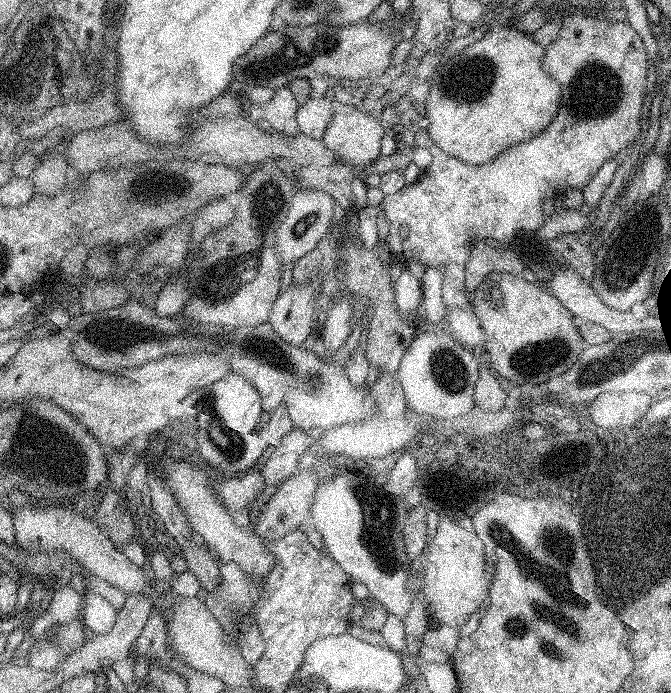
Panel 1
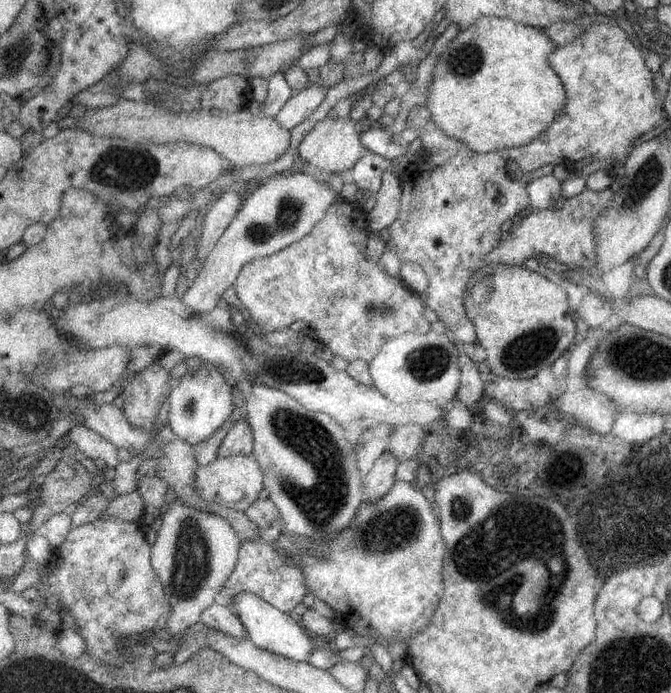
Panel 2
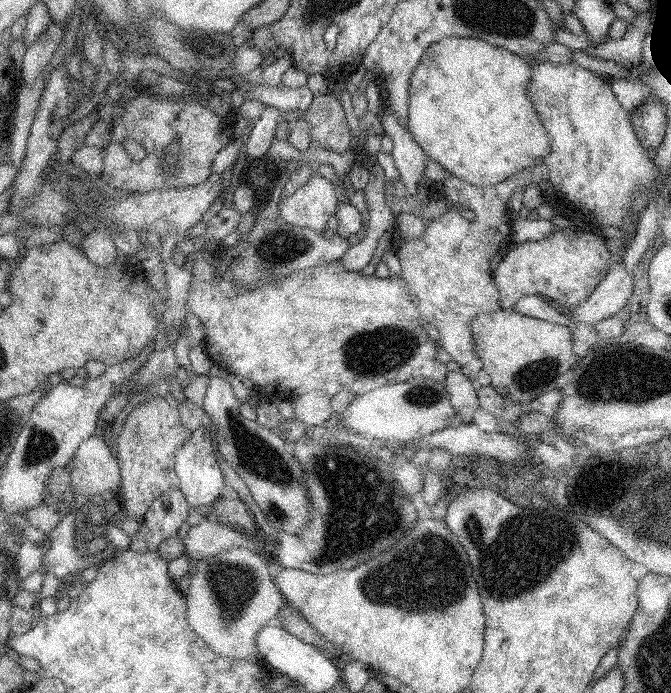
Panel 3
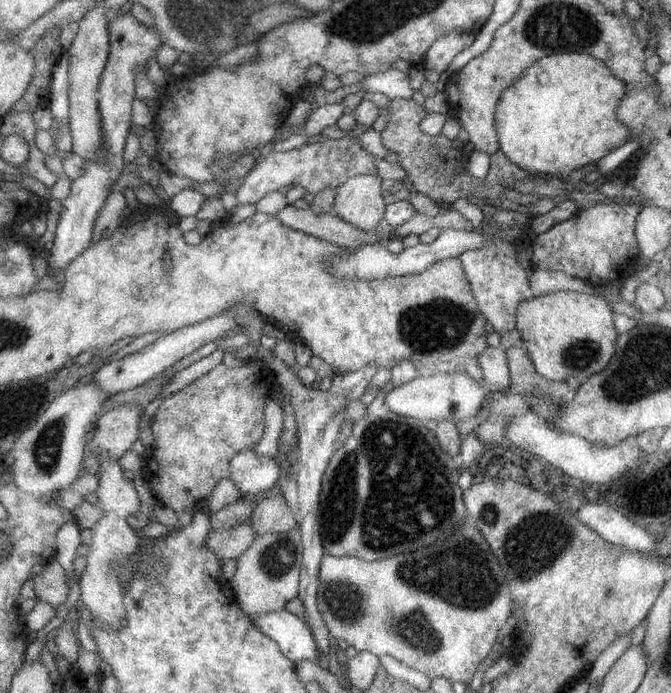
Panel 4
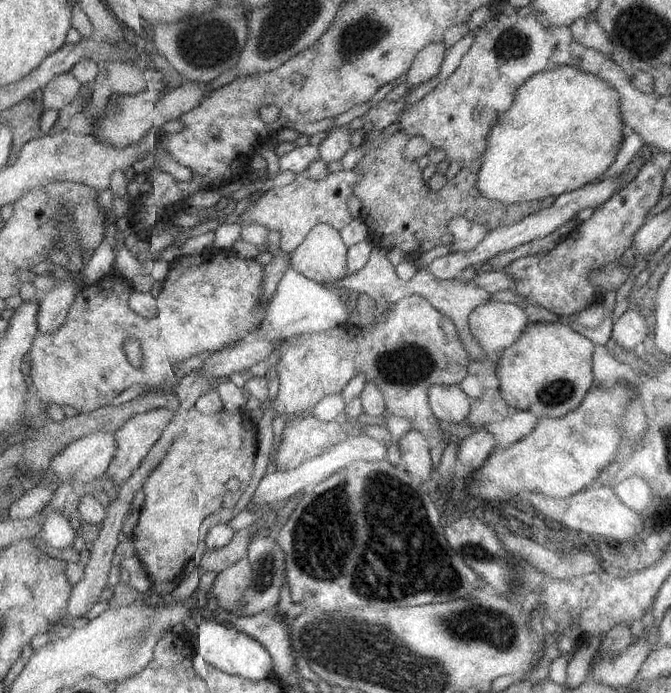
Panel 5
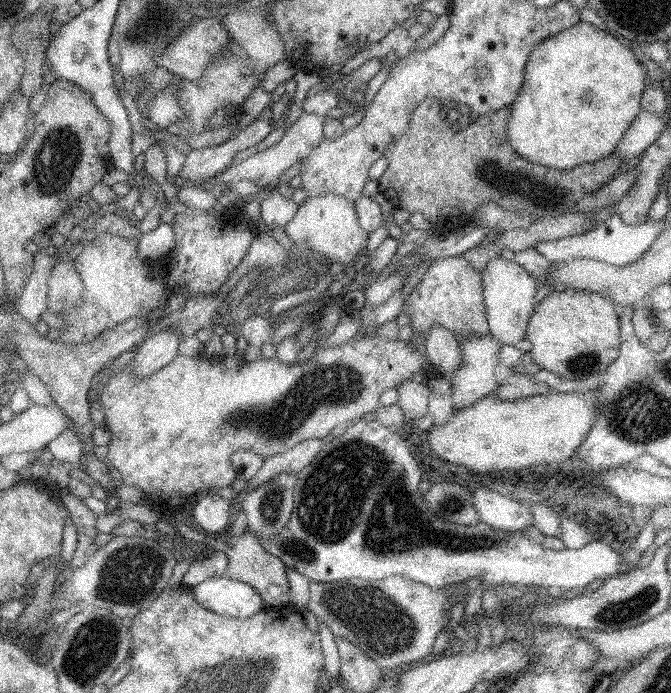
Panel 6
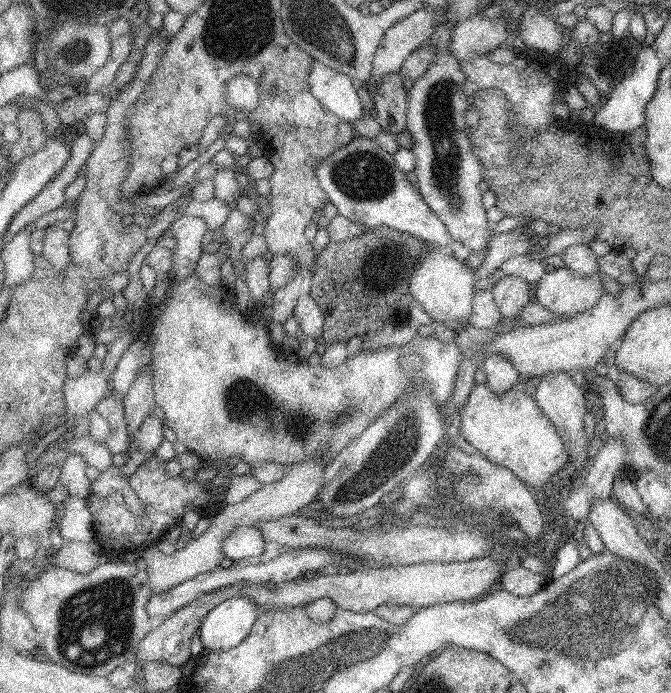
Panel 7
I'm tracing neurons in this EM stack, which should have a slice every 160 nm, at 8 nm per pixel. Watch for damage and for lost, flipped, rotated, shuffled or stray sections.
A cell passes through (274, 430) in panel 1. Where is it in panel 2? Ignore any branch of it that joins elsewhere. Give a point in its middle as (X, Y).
(241, 438)

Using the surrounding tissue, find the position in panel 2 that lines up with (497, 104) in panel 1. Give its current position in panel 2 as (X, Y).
(481, 89)

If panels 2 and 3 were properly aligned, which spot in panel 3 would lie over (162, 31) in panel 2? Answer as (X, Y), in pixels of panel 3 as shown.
(130, 73)

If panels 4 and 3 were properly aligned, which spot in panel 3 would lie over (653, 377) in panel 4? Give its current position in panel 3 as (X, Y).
(614, 389)

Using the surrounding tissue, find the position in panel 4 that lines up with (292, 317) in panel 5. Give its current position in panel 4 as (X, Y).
(325, 273)

